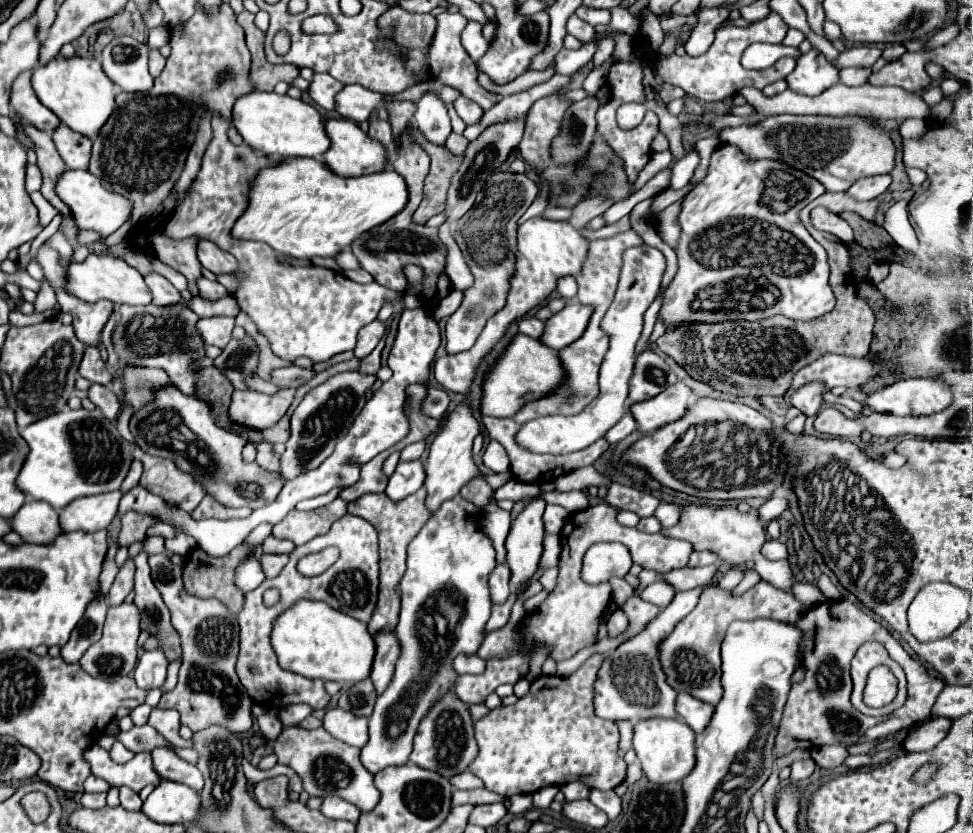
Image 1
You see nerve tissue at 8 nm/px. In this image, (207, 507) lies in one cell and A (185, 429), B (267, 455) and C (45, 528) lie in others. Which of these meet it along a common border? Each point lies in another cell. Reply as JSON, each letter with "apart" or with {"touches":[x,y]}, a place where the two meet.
{"A":{"touches":[226,506]},"B":"apart","C":"apart"}

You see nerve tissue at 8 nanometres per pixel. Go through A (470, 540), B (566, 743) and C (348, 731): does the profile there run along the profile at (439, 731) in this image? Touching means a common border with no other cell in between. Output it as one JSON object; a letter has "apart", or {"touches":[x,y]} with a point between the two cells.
{"A":{"touches":[420,722]},"B":{"touches":[477,745]},"C":"apart"}

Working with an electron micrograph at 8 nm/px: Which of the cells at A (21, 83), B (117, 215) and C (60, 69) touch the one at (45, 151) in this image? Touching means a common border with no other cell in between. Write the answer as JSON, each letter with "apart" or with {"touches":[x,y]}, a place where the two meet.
{"A":{"touches":[37,127]},"B":{"touches":[58,196]},"C":"apart"}

